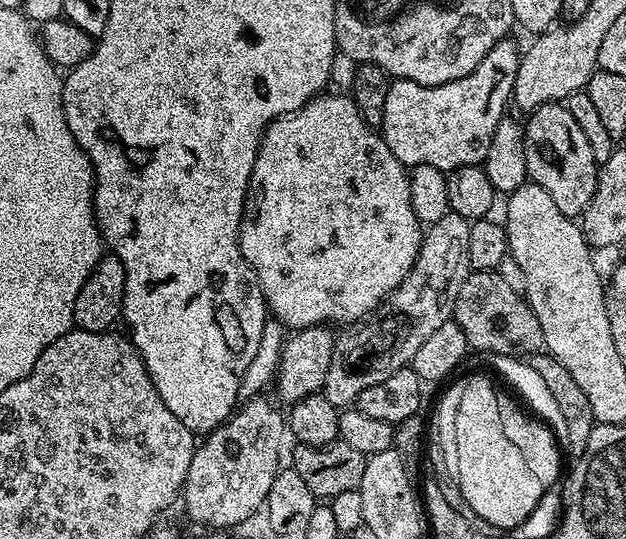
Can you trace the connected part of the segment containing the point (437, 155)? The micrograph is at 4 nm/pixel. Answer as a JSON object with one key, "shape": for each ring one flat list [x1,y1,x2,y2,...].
{"shape":[[513,40,500,41,465,78,437,86,398,78,388,83,381,135,403,165,424,164,450,174,457,168,486,161,499,121,505,116,503,107,509,104,515,90,521,52,515,49]]}

